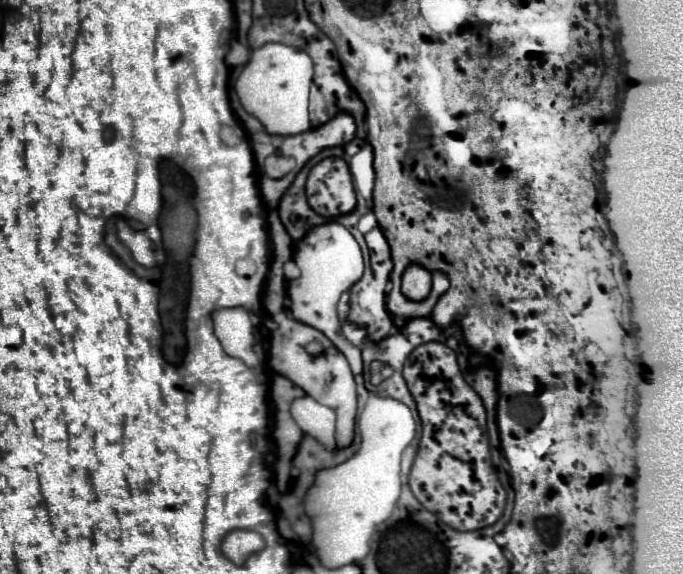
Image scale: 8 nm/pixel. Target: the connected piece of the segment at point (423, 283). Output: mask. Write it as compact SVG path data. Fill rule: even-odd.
M411 264L403 274L403 282L401 282L403 296L407 300L421 302L429 296L429 290L431 290L431 274L425 268Z

